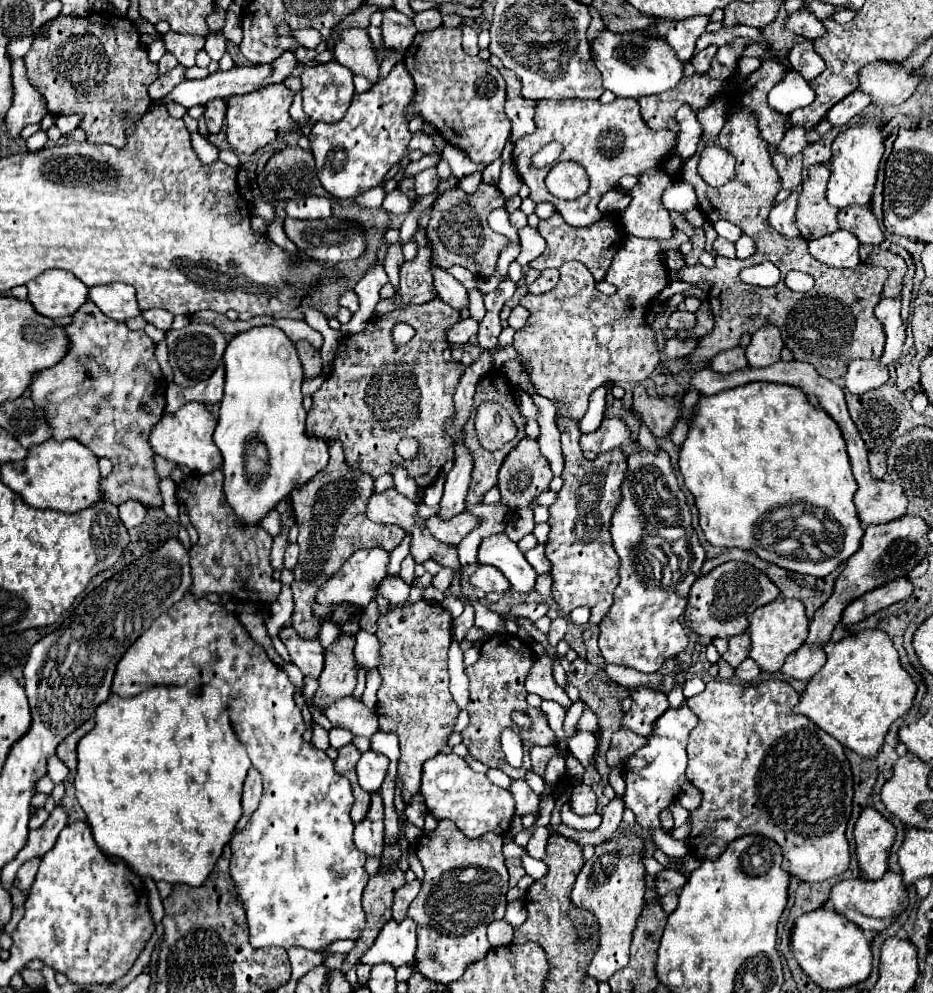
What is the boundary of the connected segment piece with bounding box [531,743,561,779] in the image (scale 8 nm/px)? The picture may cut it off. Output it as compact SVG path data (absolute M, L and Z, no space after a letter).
M553 743L549 747L531 747L531 767L533 767L533 771L545 779L545 771L547 771L549 759L553 755L557 755L557 753L561 753L557 743Z

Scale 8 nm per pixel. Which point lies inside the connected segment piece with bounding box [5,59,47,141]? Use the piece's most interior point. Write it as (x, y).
(29, 107)

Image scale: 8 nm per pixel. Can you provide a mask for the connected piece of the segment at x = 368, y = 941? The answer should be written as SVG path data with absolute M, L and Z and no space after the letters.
M391 865L385 869L383 875L373 875L363 891L363 909L367 915L367 925L357 939L357 947L347 955L341 971L347 973L351 967L359 963L363 953L375 943L379 931L383 925L391 919L391 905L395 891L405 885L405 875L399 871L397 865Z

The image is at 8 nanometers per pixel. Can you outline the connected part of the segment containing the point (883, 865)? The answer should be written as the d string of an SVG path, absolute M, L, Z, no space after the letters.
M865 807L855 823L859 867L867 879L879 879L887 871L889 849L895 841L895 827L877 809Z

